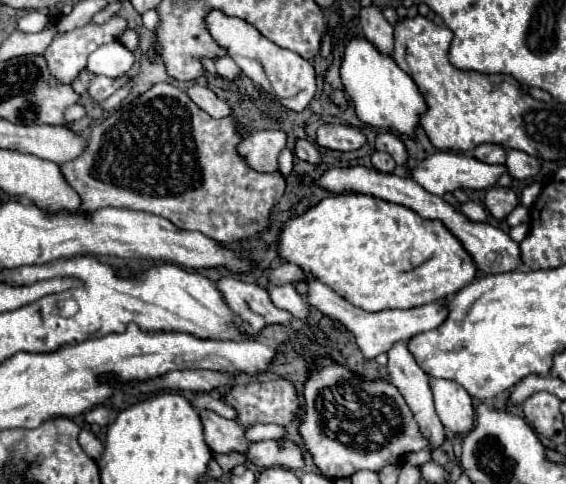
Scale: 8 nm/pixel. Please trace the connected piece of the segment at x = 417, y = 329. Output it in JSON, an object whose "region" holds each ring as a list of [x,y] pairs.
{"region":[[[307,281],[309,285],[309,291],[307,291],[307,301],[317,307],[325,317],[333,319],[333,321],[339,321],[343,323],[357,339],[357,345],[359,349],[363,351],[363,355],[367,359],[375,359],[379,353],[387,353],[389,347],[397,341],[409,341],[411,337],[419,335],[419,333],[425,333],[425,331],[431,331],[435,327],[439,327],[447,315],[449,315],[449,309],[447,309],[447,299],[441,299],[441,301],[433,301],[433,303],[427,303],[427,305],[421,305],[421,307],[413,307],[413,309],[387,309],[387,311],[379,311],[379,313],[369,313],[369,311],[363,311],[355,305],[351,305],[349,301],[345,301],[343,297],[339,297],[331,287],[319,283],[319,281]]]}

